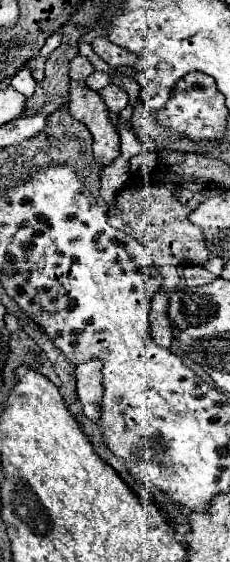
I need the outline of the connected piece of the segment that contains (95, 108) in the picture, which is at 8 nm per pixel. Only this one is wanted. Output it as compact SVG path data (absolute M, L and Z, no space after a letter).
M77 54L77 56L69 62L69 66L71 66L71 70L69 70L69 78L71 78L71 82L69 82L69 86L71 86L71 88L69 88L69 92L71 92L69 114L71 114L73 118L77 118L79 122L83 122L83 124L89 128L89 132L93 134L93 156L95 156L95 160L97 160L101 166L107 166L107 164L111 164L111 162L121 154L121 152L119 152L119 134L117 134L115 126L113 126L111 120L109 120L109 110L107 110L105 102L101 100L101 96L85 86L85 78L87 78L89 74L93 74L95 68L93 68L93 64L89 62L89 58L85 58L85 56L81 56L81 54Z

